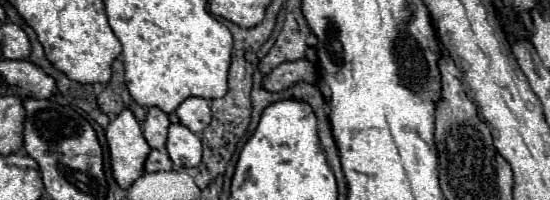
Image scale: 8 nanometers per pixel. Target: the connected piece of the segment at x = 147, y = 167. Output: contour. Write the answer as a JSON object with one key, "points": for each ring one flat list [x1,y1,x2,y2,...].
{"points":[[152,150,144,164,144,172,160,172,160,170,170,170,170,168,172,168,172,160,168,158,166,152,160,152,160,150]]}

